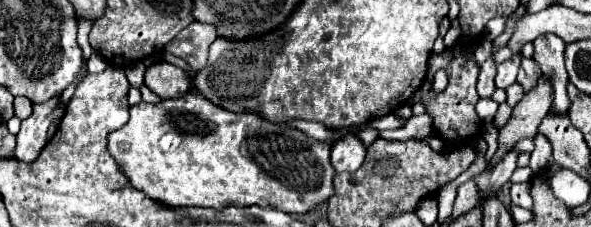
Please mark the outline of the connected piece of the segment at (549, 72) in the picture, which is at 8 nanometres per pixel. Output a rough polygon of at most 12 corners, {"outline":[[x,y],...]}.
{"outline":[[556,35],[535,39],[535,61],[551,79],[553,107],[567,113],[565,43]]}

